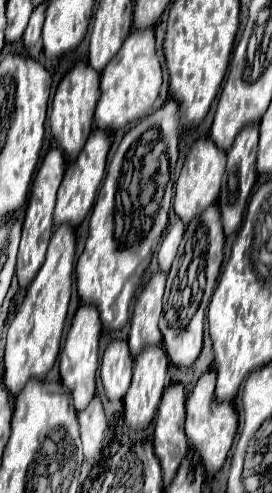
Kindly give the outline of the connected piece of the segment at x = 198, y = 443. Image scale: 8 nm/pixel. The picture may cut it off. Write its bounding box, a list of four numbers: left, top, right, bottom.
[185,370,238,476]

